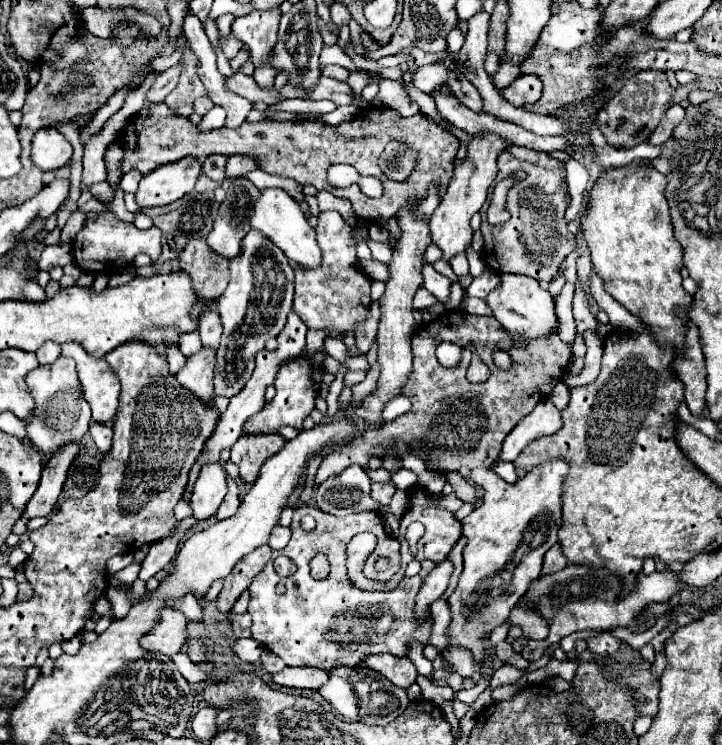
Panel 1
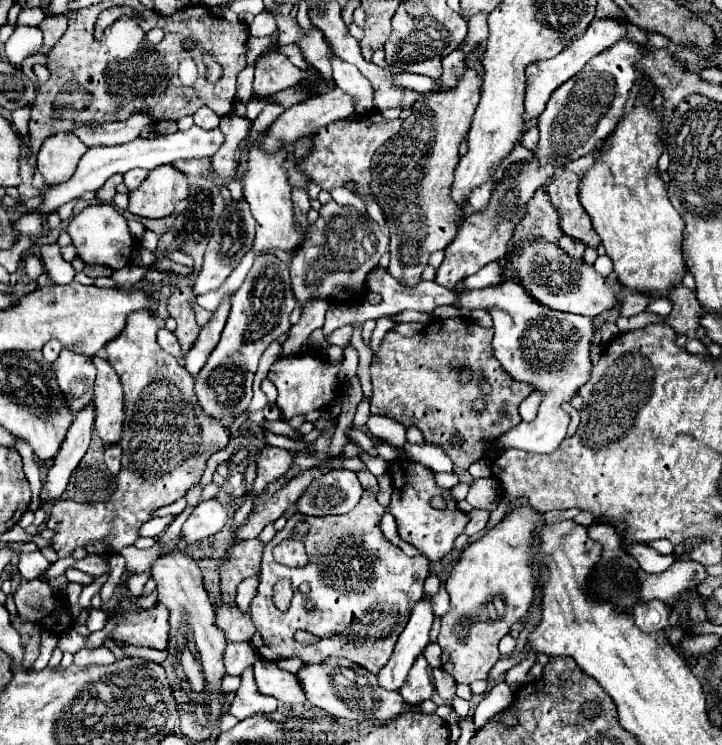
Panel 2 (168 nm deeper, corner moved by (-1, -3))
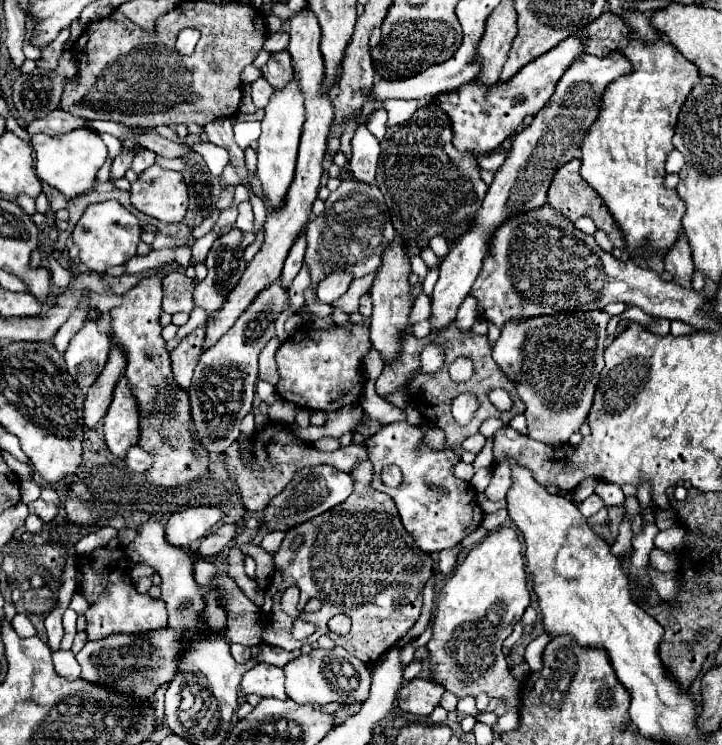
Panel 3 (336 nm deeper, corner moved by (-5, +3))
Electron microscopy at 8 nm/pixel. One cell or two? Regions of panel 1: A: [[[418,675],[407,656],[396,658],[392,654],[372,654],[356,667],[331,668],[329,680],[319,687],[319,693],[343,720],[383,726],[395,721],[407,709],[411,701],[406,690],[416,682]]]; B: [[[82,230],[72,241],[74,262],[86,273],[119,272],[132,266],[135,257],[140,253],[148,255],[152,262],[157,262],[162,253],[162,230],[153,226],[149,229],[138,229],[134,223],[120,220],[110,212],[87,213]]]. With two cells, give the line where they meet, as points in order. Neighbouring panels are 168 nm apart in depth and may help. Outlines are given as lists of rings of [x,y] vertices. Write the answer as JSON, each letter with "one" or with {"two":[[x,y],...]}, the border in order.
{"A":{"two":[[362,664],[377,670],[391,682],[405,690]]},"B":"one"}

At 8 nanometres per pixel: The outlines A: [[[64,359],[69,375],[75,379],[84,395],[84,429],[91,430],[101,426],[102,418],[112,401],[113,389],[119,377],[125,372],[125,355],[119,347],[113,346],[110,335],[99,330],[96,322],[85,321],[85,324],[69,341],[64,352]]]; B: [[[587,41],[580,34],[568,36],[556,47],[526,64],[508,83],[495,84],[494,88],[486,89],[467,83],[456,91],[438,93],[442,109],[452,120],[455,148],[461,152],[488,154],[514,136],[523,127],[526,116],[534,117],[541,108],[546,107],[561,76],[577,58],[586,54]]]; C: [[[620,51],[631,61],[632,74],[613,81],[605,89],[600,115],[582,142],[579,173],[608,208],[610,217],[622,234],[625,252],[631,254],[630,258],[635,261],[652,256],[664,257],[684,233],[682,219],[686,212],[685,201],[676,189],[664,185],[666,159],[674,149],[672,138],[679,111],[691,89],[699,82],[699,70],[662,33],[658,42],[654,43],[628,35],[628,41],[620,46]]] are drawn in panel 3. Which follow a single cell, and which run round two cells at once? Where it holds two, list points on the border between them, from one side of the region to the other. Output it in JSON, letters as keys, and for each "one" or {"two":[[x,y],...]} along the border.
{"A":{"two":[[113,346],[109,350],[100,373],[85,392]]},"B":"one","C":"one"}

